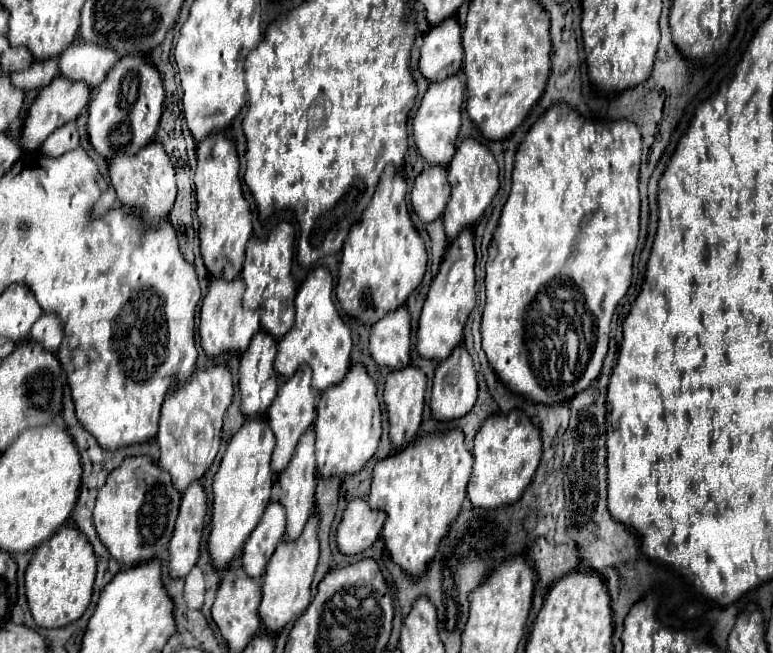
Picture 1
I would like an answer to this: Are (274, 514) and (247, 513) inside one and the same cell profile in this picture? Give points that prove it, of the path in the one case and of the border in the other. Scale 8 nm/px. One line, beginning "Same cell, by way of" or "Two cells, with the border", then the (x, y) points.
Two cells, with the border (238, 559), (242, 554), (245, 541), (249, 538), (251, 531), (259, 524), (270, 502)

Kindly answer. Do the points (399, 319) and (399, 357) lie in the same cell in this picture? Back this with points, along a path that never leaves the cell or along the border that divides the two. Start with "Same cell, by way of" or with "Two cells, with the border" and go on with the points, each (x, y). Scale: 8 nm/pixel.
Same cell, by way of (389, 332)

